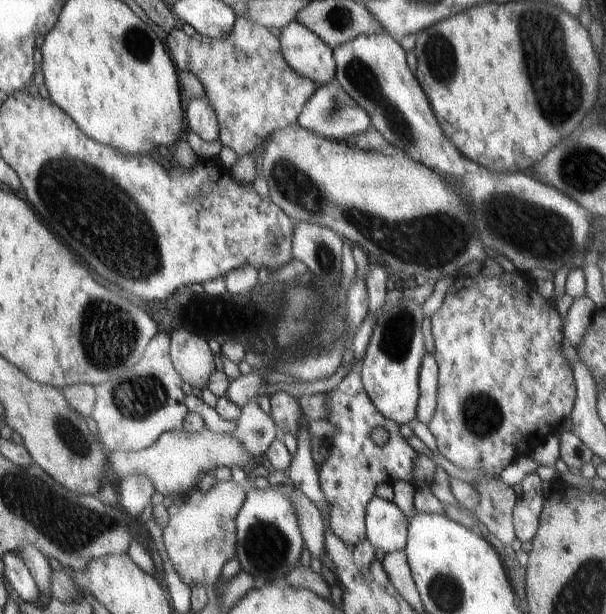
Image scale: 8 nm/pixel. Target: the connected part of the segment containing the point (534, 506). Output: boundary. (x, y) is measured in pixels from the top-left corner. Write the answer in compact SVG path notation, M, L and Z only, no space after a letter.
M530 473L522 479L522 498L516 499L513 509L513 526L517 546L526 546L540 527L540 513L544 508L546 496L542 480L537 473Z

